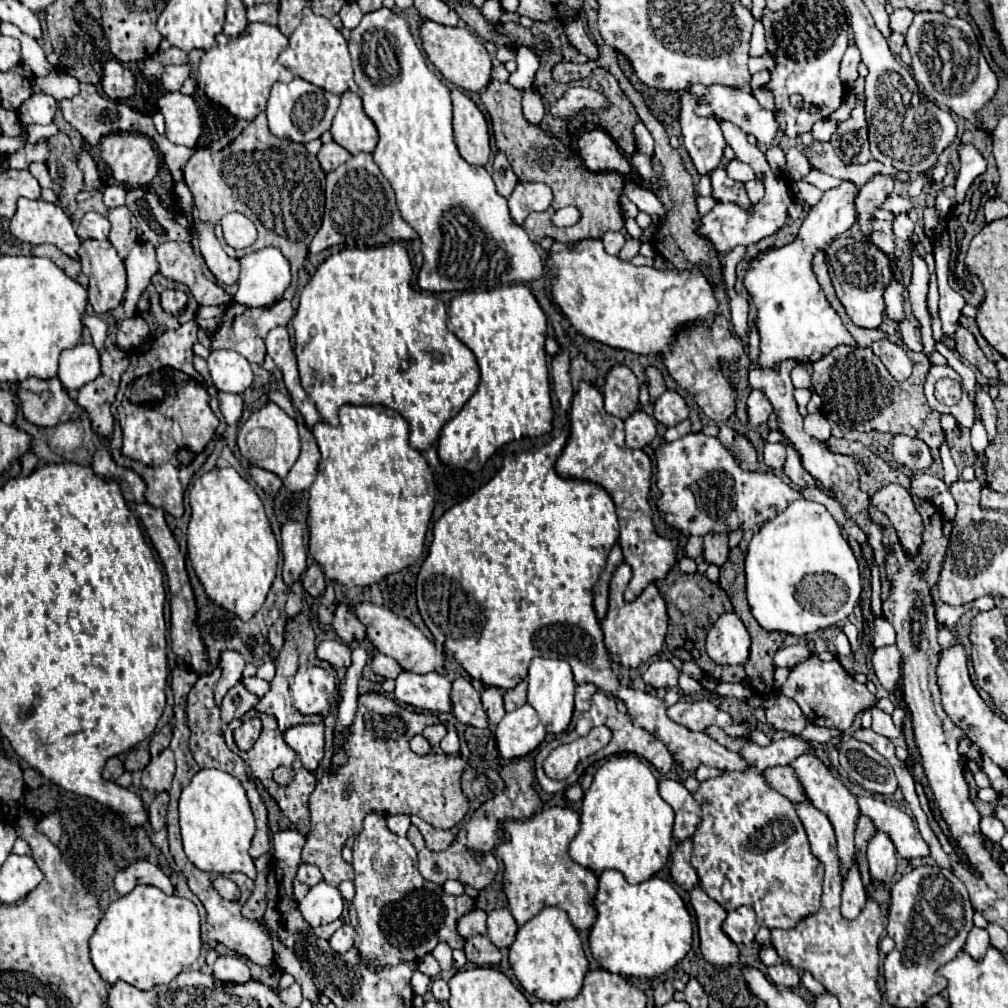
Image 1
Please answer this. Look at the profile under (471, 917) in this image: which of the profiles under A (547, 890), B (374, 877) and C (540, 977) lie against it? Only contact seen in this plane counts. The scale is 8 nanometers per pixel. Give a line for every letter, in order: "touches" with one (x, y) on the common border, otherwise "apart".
A: apart
B: touches (458, 919)
C: apart

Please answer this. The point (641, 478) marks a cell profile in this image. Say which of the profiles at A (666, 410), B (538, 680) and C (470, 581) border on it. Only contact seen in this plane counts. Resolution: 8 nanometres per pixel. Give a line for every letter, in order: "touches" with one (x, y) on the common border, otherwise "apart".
A: apart
B: apart
C: touches (587, 481)

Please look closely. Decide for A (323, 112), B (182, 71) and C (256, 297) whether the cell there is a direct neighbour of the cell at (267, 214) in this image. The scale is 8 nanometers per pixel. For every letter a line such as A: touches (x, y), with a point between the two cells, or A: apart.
A: touches (269, 128)
B: apart
C: touches (286, 260)

